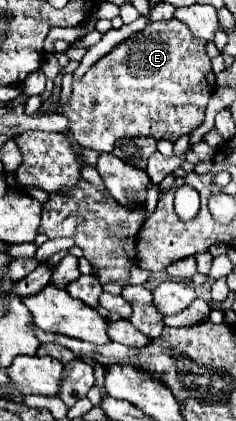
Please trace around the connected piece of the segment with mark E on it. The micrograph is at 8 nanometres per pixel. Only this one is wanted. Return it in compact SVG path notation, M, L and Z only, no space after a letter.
M175 18L147 24L133 38L125 40L113 52L97 60L81 80L73 80L69 102L57 102L53 112L63 114L69 120L69 132L81 148L91 148L97 152L111 152L115 140L123 136L151 136L155 140L175 142L183 134L189 134L203 124L207 102L217 86L205 46L207 40L195 38L189 28Z

